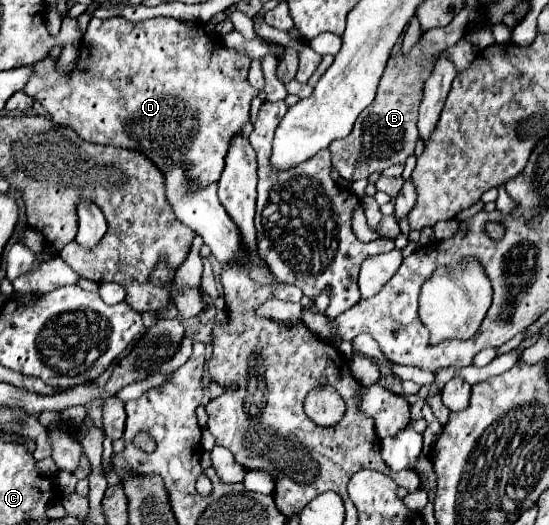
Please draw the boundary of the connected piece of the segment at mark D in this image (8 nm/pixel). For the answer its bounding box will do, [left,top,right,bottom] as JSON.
[23,16,257,186]

